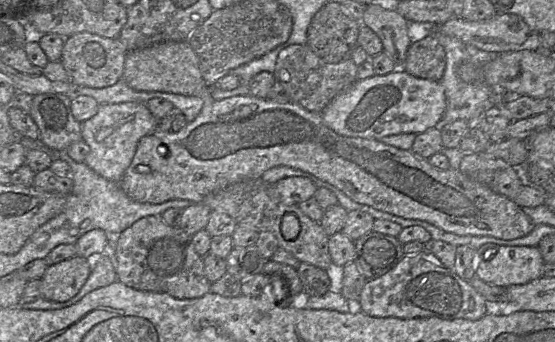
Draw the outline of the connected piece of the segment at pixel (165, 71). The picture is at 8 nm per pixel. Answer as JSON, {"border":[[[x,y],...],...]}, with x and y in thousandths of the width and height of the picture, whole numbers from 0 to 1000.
{"border":[[[305,120],[232,149],[220,228],[247,266],[294,266],[362,281],[375,298],[378,257],[369,243],[355,158],[337,120]]]}

